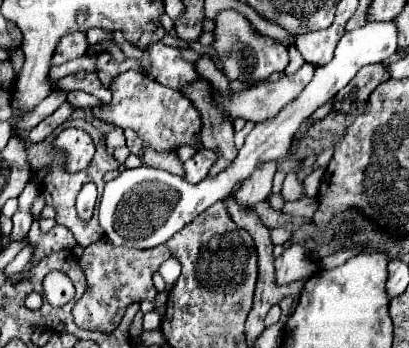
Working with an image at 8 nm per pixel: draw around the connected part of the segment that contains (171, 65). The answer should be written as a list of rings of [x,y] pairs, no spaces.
[[[162,41],[150,45],[150,61],[152,61],[152,79],[158,83],[182,91],[182,85],[198,79],[198,71],[194,63],[184,61],[174,47],[164,45]]]

